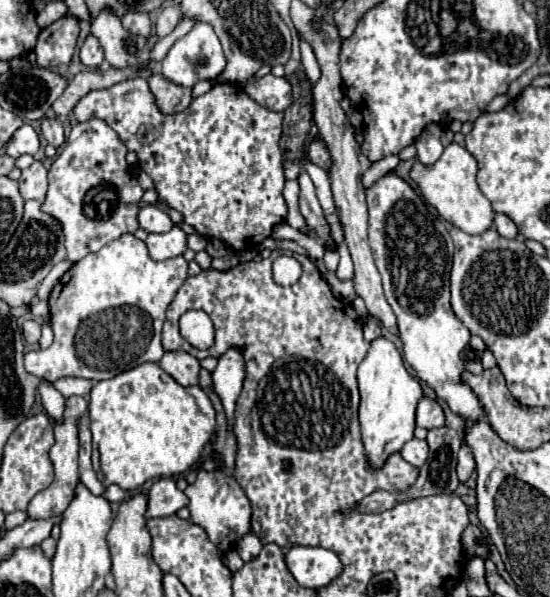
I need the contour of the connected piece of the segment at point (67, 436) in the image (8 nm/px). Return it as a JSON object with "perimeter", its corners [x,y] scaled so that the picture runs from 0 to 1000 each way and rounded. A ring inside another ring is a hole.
{"perimeter":[[[124,665],[120,668],[116,709],[98,715],[102,742],[91,752],[91,769],[98,776],[98,806],[87,819],[62,829],[62,836],[55,839],[55,846],[47,853],[51,869],[91,869],[91,866],[109,863],[116,856],[116,849],[124,849],[124,843],[135,829],[135,816],[145,806],[145,796],[142,796],[142,715],[138,715],[138,709],[142,709],[142,702],[149,702],[156,695],[156,688],[160,688],[160,675],[153,665]]]}

